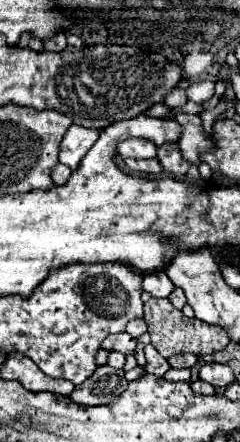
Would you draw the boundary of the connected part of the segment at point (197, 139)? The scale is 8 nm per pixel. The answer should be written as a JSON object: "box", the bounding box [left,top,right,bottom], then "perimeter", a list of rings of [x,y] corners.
{"box":[176,113,210,165],"perimeter":[[[178,113],[176,121],[184,127],[180,137],[180,153],[190,165],[200,165],[198,151],[206,151],[210,147],[210,137],[202,131],[200,115],[190,113]]]}

